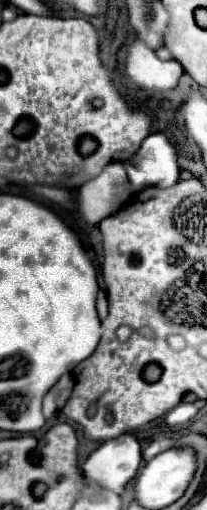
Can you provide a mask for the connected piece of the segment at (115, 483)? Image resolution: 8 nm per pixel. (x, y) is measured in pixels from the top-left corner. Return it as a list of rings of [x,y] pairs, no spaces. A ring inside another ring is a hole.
[[[122,434],[114,440],[108,440],[104,444],[100,444],[84,462],[82,470],[84,470],[84,476],[90,478],[90,480],[96,480],[100,486],[104,488],[110,488],[114,492],[122,492],[124,486],[136,476],[136,470],[140,468],[140,462],[142,462],[142,456],[140,456],[140,444],[136,440],[134,434]]]

